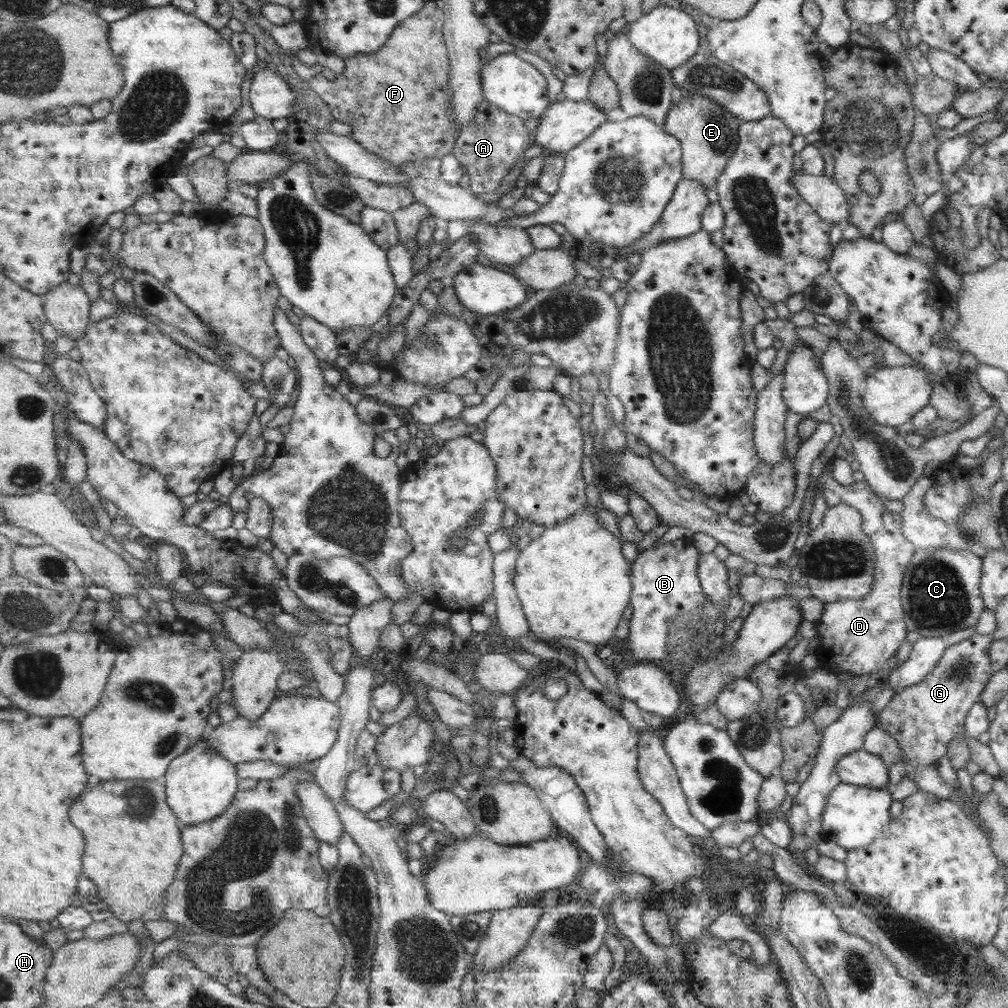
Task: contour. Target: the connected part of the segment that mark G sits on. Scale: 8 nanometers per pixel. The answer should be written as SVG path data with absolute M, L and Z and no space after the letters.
M974 633L966 640L948 647L935 664L932 671L919 682L897 691L879 710L876 727L883 730L897 742L905 761L897 761L887 769L887 778L892 787L905 780L909 770L925 764L935 764L941 756L946 756L947 746L953 738L963 737L972 760L981 772L993 778L1000 774L989 747L973 737L966 736L964 719L969 708L978 701L985 683L992 675L988 649L991 638Z

